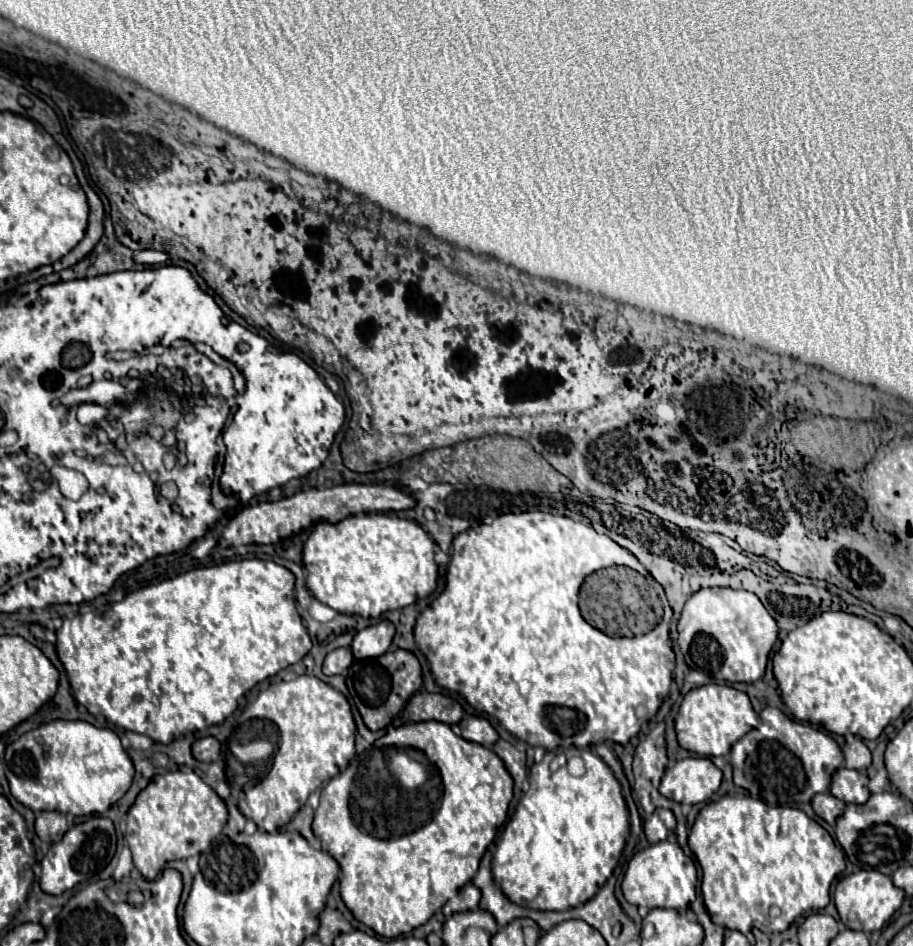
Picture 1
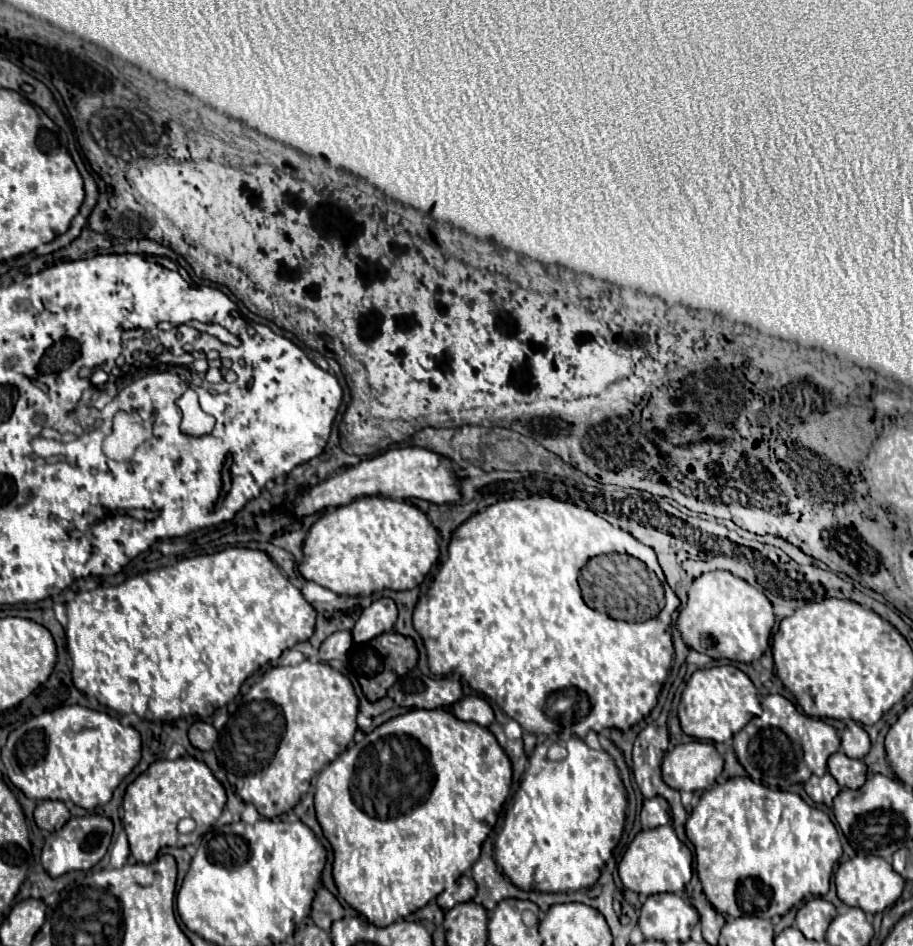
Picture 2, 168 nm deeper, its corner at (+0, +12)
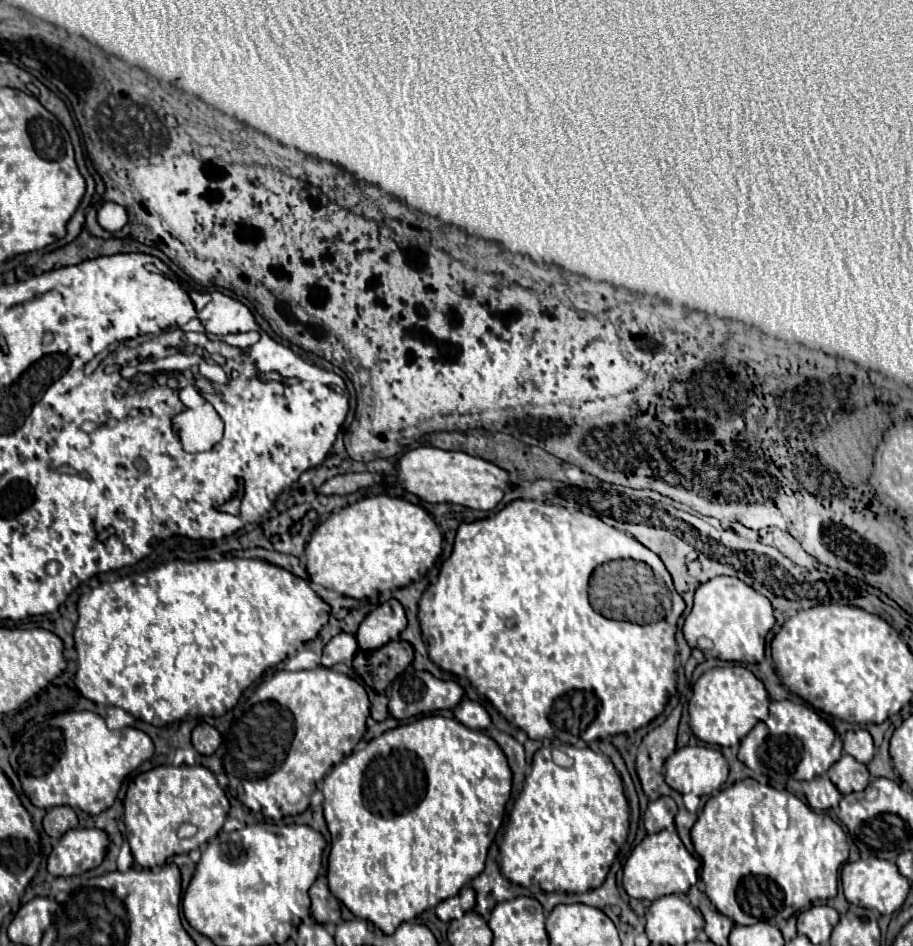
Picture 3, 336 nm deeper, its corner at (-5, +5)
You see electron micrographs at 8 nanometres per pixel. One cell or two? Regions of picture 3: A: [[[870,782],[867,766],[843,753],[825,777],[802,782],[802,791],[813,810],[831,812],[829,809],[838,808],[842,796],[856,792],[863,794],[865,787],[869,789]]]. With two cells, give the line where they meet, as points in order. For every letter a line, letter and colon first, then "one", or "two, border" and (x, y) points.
A: two, border (825, 776), (832, 785), (842, 795)

